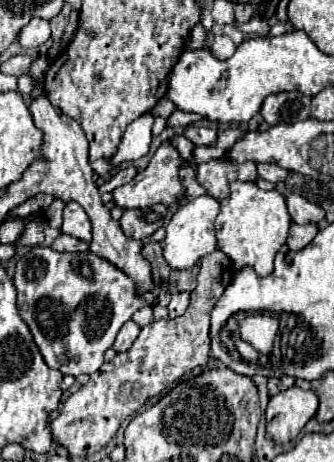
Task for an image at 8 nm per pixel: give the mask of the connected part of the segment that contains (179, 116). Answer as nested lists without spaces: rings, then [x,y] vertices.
[[[174,110],[174,112],[172,112],[172,116],[168,118],[168,124],[170,124],[170,126],[188,126],[188,124],[194,124],[194,122],[200,122],[200,120],[202,120],[202,116],[200,116],[200,114]]]

